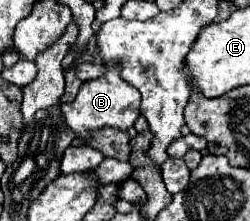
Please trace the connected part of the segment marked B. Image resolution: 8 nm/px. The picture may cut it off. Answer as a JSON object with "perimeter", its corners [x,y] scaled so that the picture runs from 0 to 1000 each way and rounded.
{"perimeter":[[[456,276],[416,285],[416,303],[424,303],[424,321],[408,330],[408,348],[328,376],[296,466],[248,475],[248,520],[272,557],[272,575],[320,629],[352,629],[352,611],[368,593],[392,593],[408,575],[456,575],[456,584],[504,593],[536,566],[536,548],[560,520],[560,421],[552,421],[552,403],[536,403],[528,385],[512,385],[480,348],[480,294],[464,294]]]}

